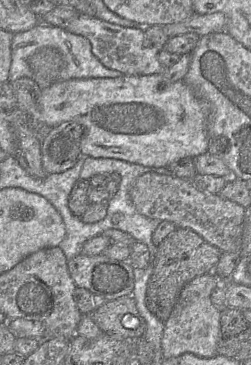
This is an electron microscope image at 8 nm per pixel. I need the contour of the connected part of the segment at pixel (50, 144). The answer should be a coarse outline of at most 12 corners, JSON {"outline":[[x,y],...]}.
{"outline":[[73,121],[47,128],[40,140],[44,171],[72,168],[84,127]]}

